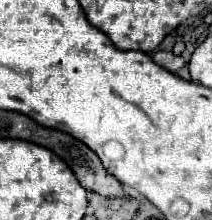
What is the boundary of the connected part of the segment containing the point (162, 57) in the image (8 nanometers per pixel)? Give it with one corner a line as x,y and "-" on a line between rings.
159,50
159,52
153,54
153,62
159,64
161,68
169,70
169,72
177,72
181,66
185,66
185,62
183,62
181,56
175,56
173,52
163,52
163,50

